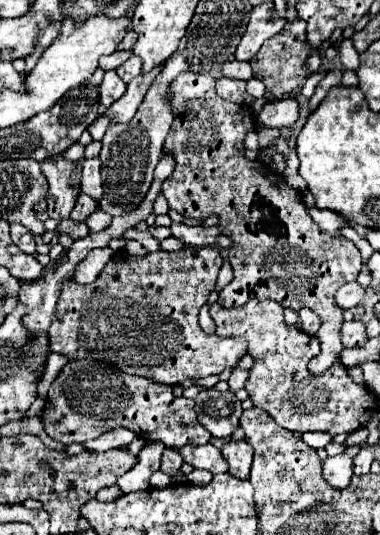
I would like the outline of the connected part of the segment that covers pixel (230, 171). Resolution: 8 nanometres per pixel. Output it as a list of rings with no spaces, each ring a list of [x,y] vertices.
[[[190,71],[178,75],[178,79],[174,79],[174,83],[172,83],[172,107],[174,107],[174,123],[172,123],[170,133],[168,133],[168,137],[166,137],[164,151],[172,151],[172,153],[174,153],[176,169],[174,169],[174,173],[164,181],[162,193],[164,193],[164,197],[168,199],[170,209],[178,211],[178,213],[184,215],[184,217],[206,219],[206,217],[210,217],[210,215],[218,215],[218,217],[220,217],[220,223],[218,223],[218,225],[222,227],[222,233],[228,235],[228,237],[232,237],[232,241],[234,241],[234,245],[230,247],[230,257],[228,257],[228,261],[230,261],[230,265],[232,265],[232,269],[234,269],[234,279],[232,279],[232,283],[230,283],[228,287],[224,287],[224,289],[220,291],[218,303],[224,305],[224,307],[242,307],[242,305],[248,303],[250,299],[272,299],[272,301],[278,301],[282,307],[292,307],[292,309],[296,309],[296,311],[302,309],[302,307],[312,309],[312,311],[314,311],[316,315],[320,315],[320,319],[322,319],[322,327],[320,327],[320,331],[316,333],[316,337],[318,337],[320,343],[322,343],[322,353],[314,357],[312,361],[308,363],[308,370],[312,375],[320,375],[322,371],[329,369],[334,361],[338,361],[340,351],[344,349],[344,347],[342,347],[342,341],[340,341],[340,335],[338,335],[338,331],[340,331],[340,327],[342,327],[342,323],[344,323],[344,319],[342,319],[344,309],[336,305],[334,295],[336,295],[336,291],[338,291],[344,283],[354,281],[354,279],[358,277],[360,265],[362,265],[362,261],[360,261],[360,251],[358,251],[356,245],[354,245],[352,241],[348,241],[348,239],[332,239],[330,235],[322,235],[322,231],[318,229],[318,225],[312,221],[308,209],[304,207],[302,195],[300,195],[296,189],[292,189],[288,183],[280,183],[280,175],[272,173],[270,167],[266,167],[266,165],[262,167],[258,161],[250,161],[250,159],[244,157],[244,151],[246,151],[246,147],[244,147],[246,133],[252,131],[252,129],[256,127],[254,115],[252,115],[252,111],[250,111],[248,107],[242,107],[242,105],[236,105],[236,103],[232,103],[232,101],[226,101],[226,99],[218,97],[218,93],[216,93],[216,79],[214,79],[214,77],[210,77],[210,75],[200,75],[200,73],[190,73]]]

